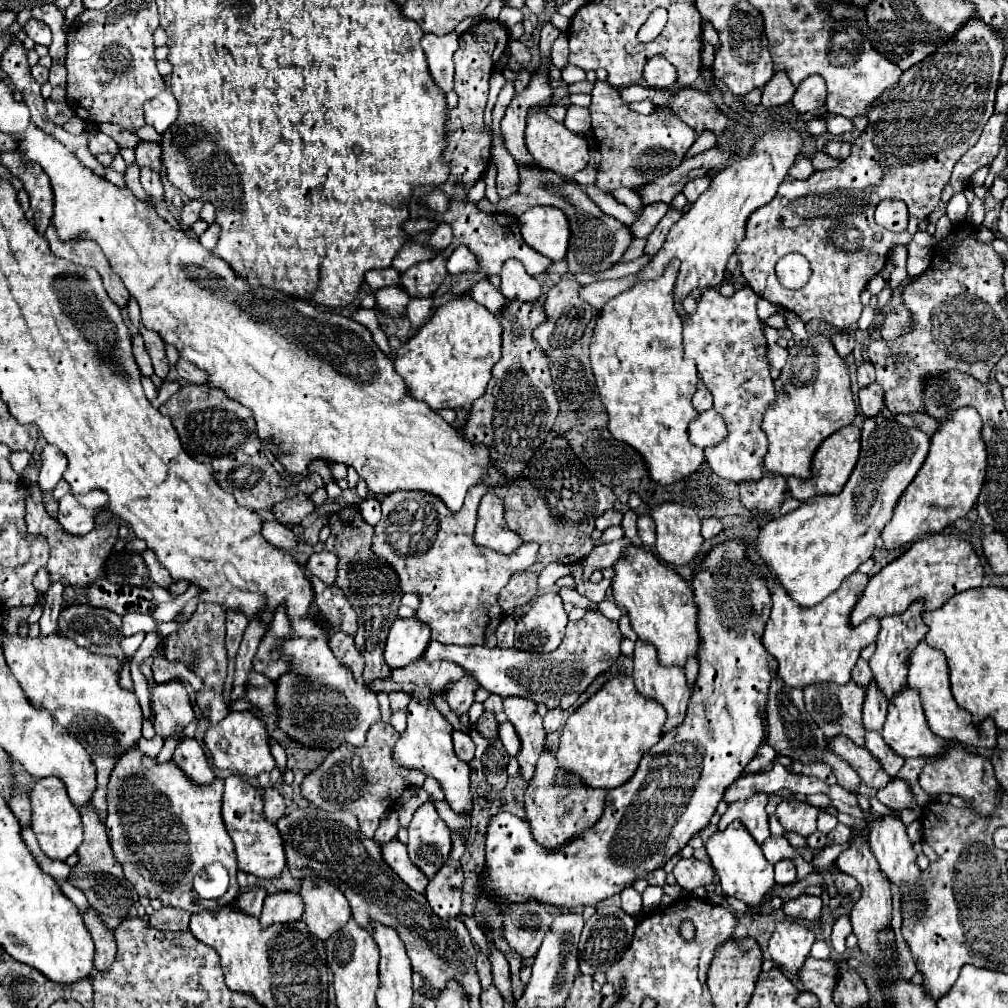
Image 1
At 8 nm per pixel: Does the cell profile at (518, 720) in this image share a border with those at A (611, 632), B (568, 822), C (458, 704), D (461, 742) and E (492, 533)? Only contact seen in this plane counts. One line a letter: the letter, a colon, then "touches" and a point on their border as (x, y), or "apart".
A: touches (523, 697)
B: touches (535, 765)
C: apart
D: apart
E: apart

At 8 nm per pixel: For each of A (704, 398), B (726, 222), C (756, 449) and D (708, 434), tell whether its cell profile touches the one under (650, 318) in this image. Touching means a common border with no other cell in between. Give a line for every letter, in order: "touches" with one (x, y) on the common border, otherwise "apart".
A: touches (692, 403)
B: touches (647, 280)
C: touches (687, 356)
D: touches (688, 435)

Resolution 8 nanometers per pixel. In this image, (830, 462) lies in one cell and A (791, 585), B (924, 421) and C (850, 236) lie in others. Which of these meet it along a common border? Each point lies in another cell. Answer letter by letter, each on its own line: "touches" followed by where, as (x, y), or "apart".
A: touches (848, 477)
B: apart
C: apart

